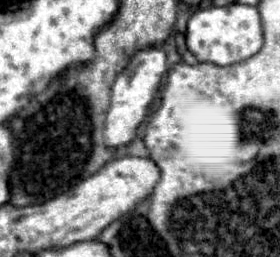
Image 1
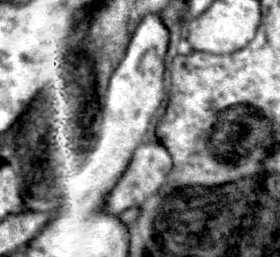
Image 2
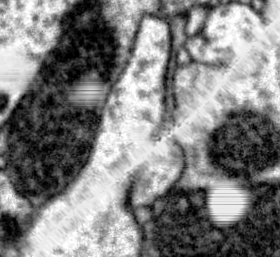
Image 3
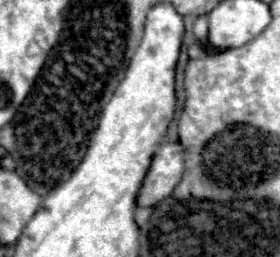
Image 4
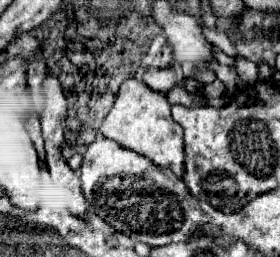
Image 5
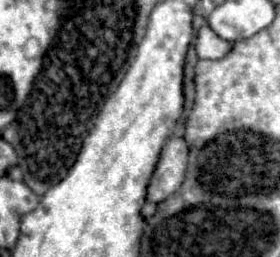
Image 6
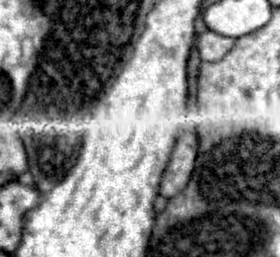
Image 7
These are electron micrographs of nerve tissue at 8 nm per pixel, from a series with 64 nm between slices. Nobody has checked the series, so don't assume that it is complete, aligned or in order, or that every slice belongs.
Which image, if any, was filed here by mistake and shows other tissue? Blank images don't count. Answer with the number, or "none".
5

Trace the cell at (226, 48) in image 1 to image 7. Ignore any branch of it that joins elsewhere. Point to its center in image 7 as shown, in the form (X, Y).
(245, 12)

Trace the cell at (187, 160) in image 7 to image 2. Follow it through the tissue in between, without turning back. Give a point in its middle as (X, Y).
(147, 171)

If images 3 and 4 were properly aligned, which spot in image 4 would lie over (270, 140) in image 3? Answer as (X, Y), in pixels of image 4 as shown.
(265, 145)

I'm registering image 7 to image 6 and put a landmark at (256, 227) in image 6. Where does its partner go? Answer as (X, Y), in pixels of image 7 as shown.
(261, 227)

